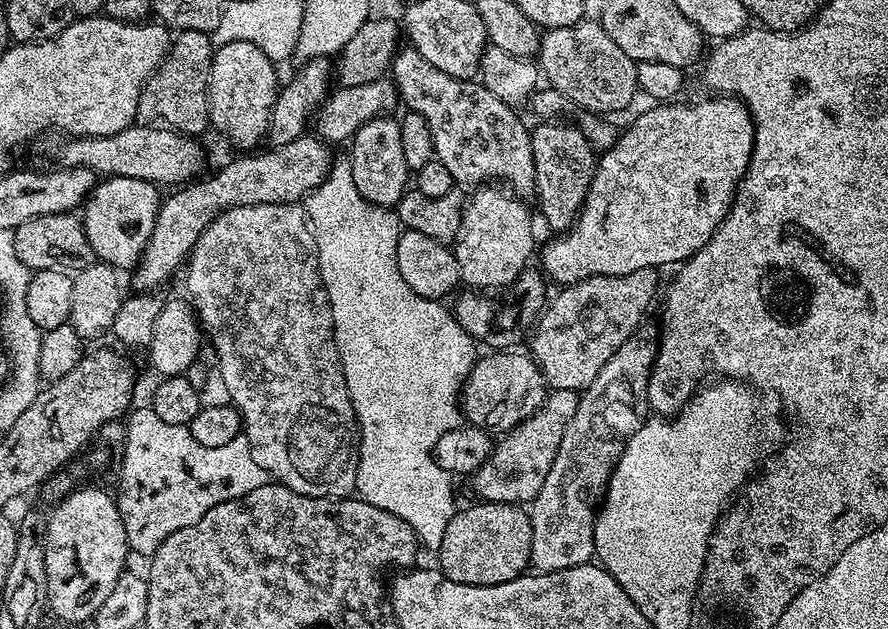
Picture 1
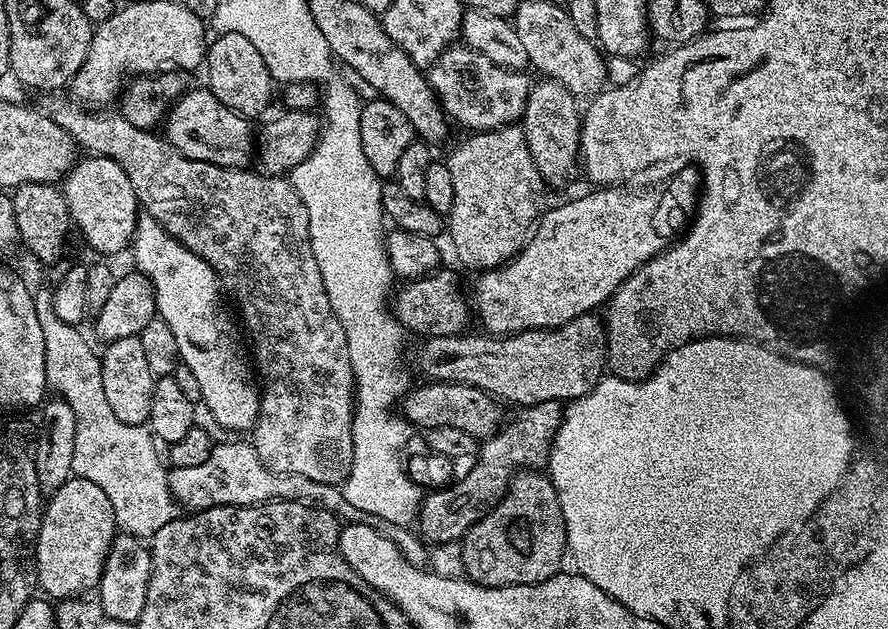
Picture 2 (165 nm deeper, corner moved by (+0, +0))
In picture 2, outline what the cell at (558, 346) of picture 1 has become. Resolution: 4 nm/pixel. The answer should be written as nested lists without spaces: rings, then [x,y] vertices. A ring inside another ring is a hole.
[[[588,313],[566,322],[560,328],[534,328],[515,332],[512,336],[430,336],[421,343],[424,345],[416,352],[416,368],[429,381],[474,386],[505,405],[527,406],[551,400],[571,402],[584,396],[595,386],[602,378],[606,366],[607,340],[604,325],[595,316]]]

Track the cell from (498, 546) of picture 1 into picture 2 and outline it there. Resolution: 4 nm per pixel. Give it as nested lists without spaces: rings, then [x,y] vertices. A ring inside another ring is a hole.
[[[521,470],[512,477],[504,497],[464,535],[460,544],[467,579],[483,588],[546,582],[561,571],[568,539],[562,506],[549,477],[540,470]]]

